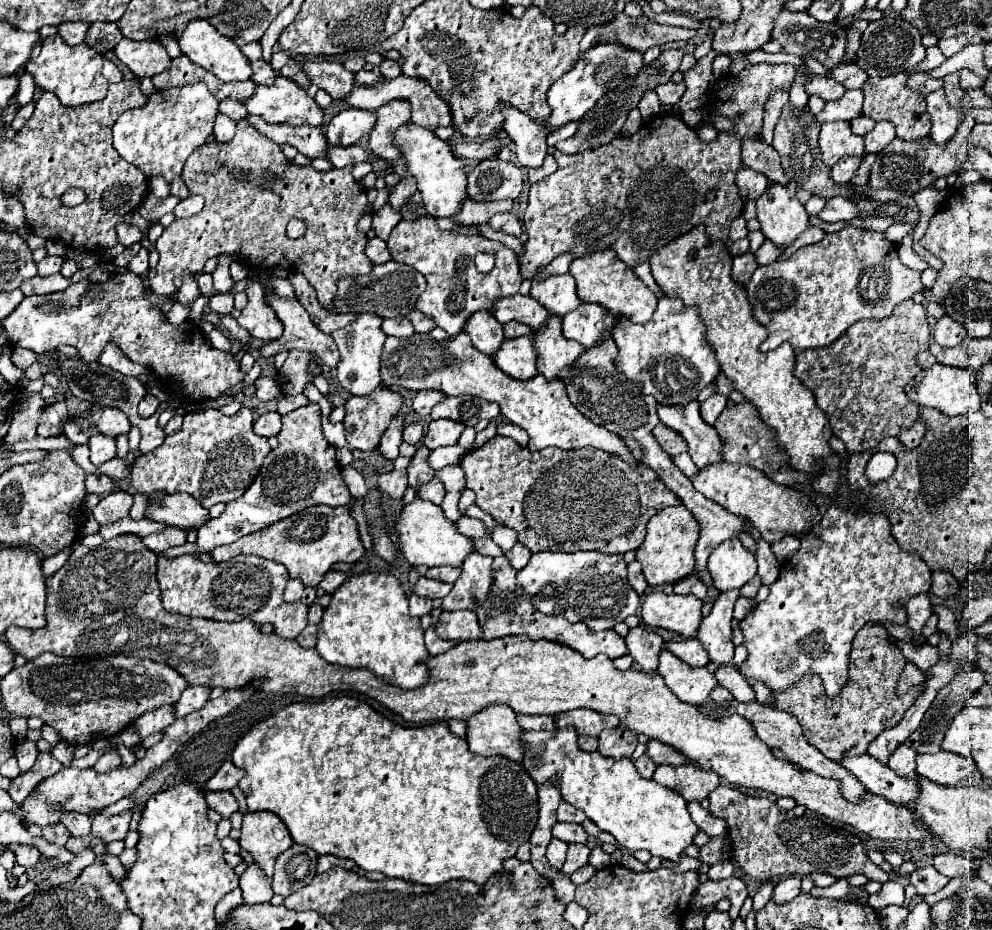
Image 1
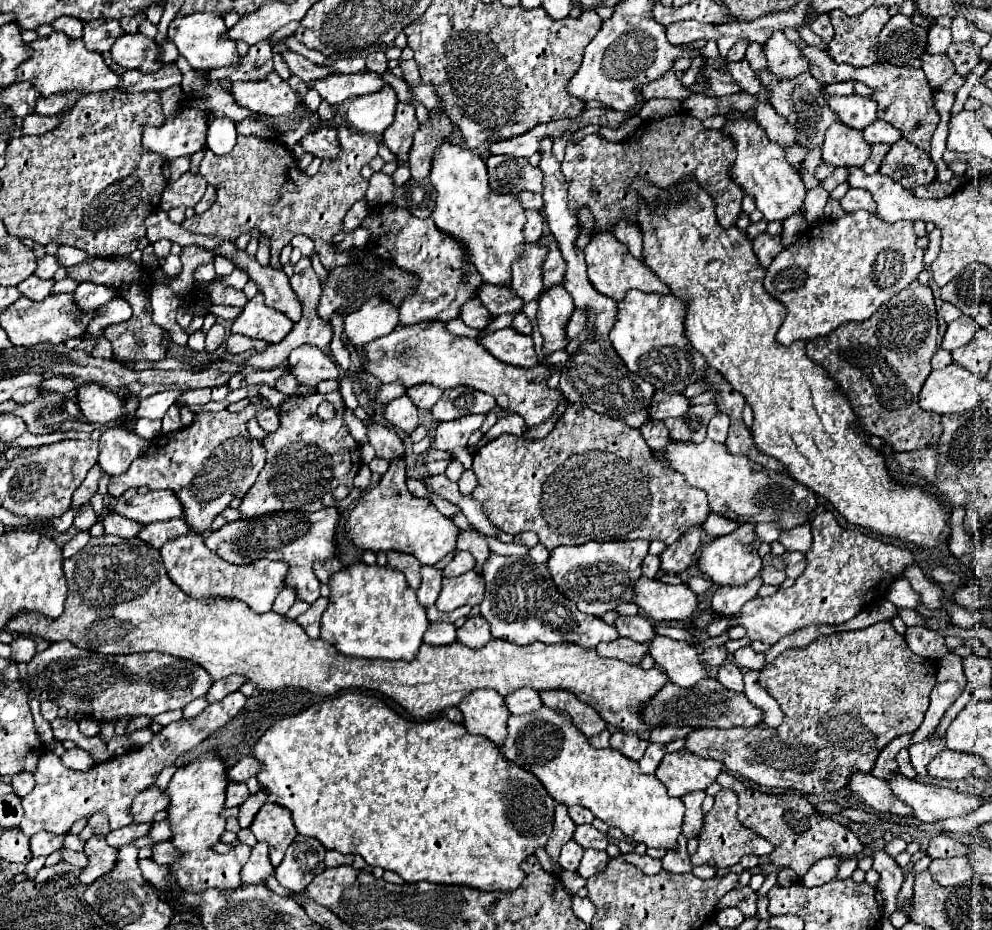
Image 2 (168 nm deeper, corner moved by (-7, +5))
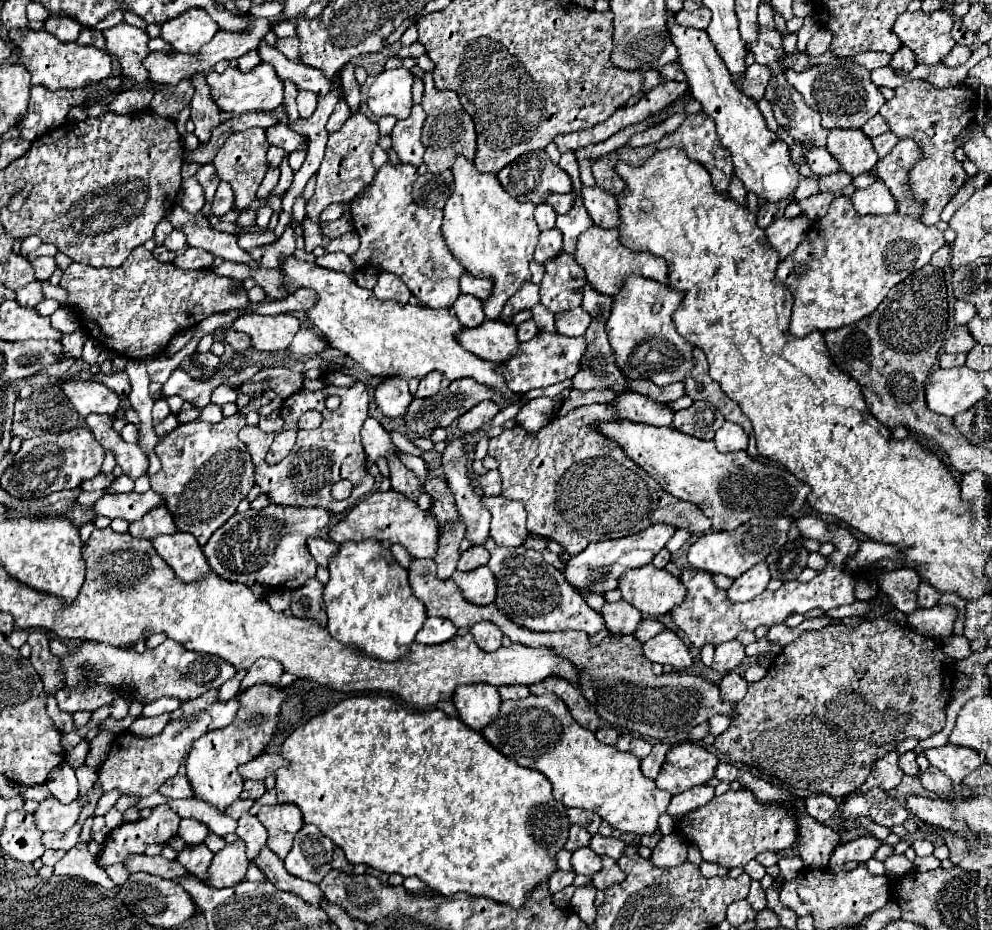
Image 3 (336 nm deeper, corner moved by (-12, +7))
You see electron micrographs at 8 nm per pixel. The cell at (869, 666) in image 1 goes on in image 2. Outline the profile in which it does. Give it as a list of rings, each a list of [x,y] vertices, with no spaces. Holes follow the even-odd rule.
[[[877,622],[861,630],[821,636],[801,650],[785,650],[771,666],[761,670],[759,684],[769,690],[785,714],[783,724],[777,730],[767,728],[765,724],[731,730],[697,728],[685,736],[685,750],[701,758],[719,760],[729,772],[761,786],[795,788],[799,792],[837,792],[845,788],[851,772],[869,772],[885,744],[901,734],[915,732],[921,726],[929,708],[929,694],[935,686],[935,672],[935,662],[915,656],[891,622]]]

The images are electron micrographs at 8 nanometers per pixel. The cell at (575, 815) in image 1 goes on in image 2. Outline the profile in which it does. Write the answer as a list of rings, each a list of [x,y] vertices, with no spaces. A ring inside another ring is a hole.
[[[569,806],[569,816],[575,824],[591,824],[595,818],[587,808],[581,808],[581,806]]]

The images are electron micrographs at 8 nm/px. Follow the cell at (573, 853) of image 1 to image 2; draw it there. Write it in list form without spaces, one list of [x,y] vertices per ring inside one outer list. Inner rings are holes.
[[[587,848],[577,872],[579,872],[583,878],[589,878],[589,876],[605,870],[607,862],[609,862],[609,856],[607,856],[605,852],[597,852],[597,850],[593,850],[593,848],[591,848],[591,850]]]

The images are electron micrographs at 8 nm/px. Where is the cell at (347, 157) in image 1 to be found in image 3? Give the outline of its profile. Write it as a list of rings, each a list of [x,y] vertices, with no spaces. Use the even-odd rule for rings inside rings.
[[[276,124],[266,130],[266,140],[270,146],[280,146],[288,154],[304,144],[304,138],[288,128],[288,124]]]

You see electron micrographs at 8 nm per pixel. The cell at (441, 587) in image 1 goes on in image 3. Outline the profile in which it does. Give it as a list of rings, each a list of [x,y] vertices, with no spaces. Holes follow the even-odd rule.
[[[488,566],[470,572],[460,572],[460,576],[452,580],[462,588],[464,598],[472,604],[486,606],[492,604],[496,598],[496,578]]]

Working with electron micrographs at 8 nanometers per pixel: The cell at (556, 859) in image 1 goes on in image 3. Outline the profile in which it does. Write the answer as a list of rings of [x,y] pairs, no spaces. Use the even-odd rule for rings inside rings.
[[[580,848],[572,854],[572,866],[576,874],[584,874],[588,878],[592,878],[596,874],[596,870],[602,868],[600,864],[600,856],[594,854],[590,848]]]

